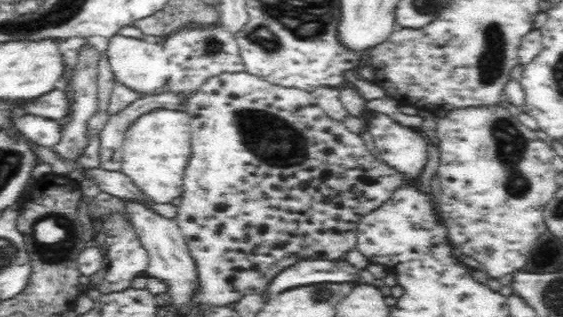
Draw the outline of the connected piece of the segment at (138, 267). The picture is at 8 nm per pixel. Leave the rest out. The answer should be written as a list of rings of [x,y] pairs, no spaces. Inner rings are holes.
[[[113,215],[110,219],[100,222],[99,238],[94,244],[105,246],[108,254],[104,260],[104,278],[98,284],[98,290],[105,295],[111,292],[120,292],[131,286],[132,280],[148,268],[148,254],[142,246],[140,239],[132,224],[122,215]]]

